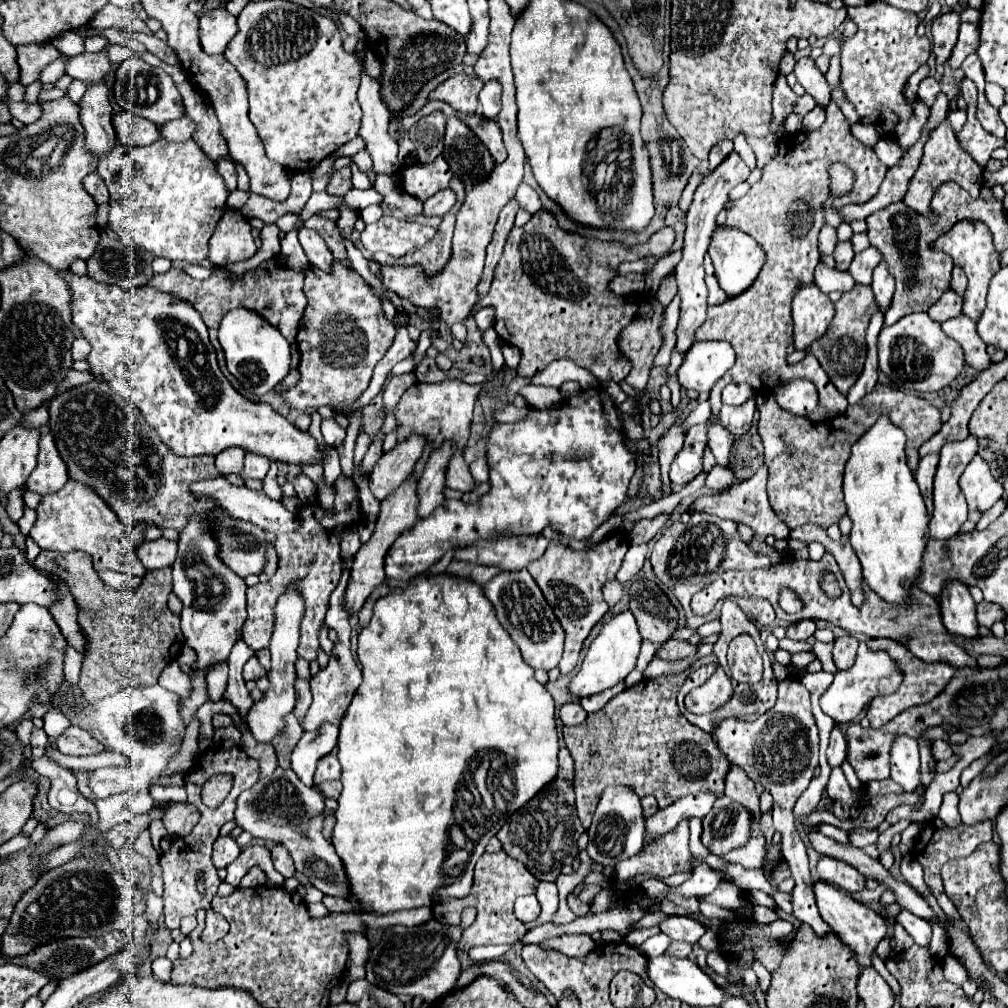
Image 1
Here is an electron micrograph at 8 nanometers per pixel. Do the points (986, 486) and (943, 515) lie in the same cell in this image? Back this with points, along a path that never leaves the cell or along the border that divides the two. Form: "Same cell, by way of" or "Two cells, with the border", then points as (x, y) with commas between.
Two cells, with the border (969, 511), (959, 481), (968, 462), (978, 453)

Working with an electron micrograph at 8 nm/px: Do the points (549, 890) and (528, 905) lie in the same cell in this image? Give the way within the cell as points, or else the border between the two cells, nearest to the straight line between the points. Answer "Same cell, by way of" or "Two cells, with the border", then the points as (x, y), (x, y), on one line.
Two cells, with the border (523, 923), (530, 924), (531, 922), (535, 922), (538, 919), (539, 913), (541, 912), (541, 906), (538, 897), (535, 894)

